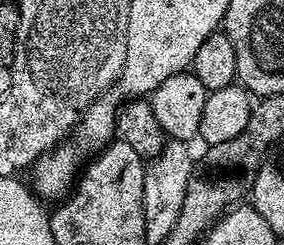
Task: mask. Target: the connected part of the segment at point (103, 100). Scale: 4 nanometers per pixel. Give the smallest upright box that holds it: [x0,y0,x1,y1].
[32,94,120,201]

